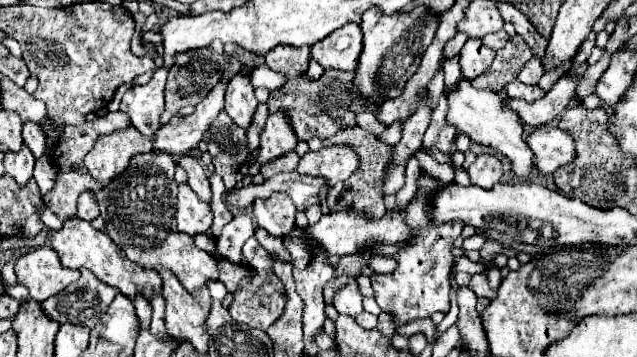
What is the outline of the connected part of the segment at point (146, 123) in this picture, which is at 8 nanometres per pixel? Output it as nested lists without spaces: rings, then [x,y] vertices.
[[[156,68],[148,84],[130,88],[120,102],[120,110],[130,116],[134,128],[138,128],[142,134],[150,138],[160,128],[160,116],[164,112],[166,76],[168,68]]]

